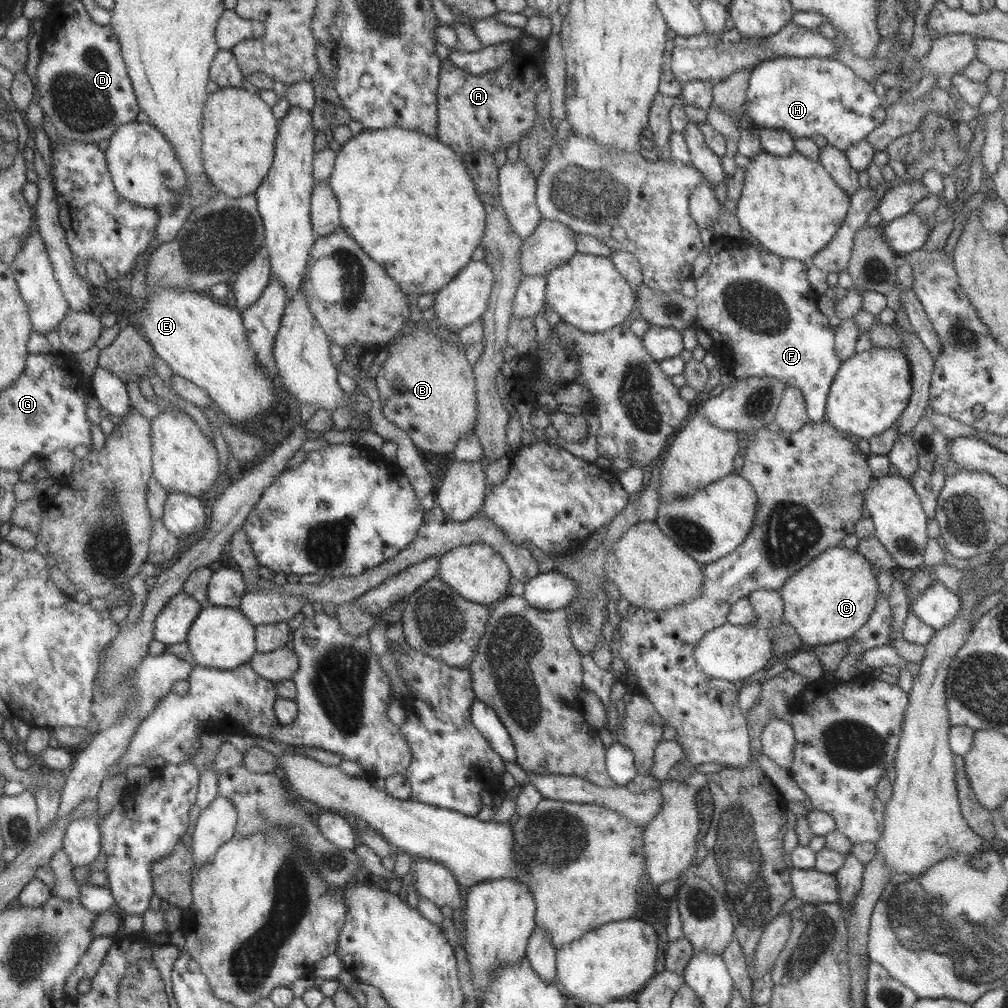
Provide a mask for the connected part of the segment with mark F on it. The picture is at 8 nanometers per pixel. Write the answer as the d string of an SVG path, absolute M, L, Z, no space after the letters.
M713 237L709 247L705 249L710 261L707 268L702 273L702 276L694 279L696 295L692 299L696 304L696 324L705 331L705 334L708 334L711 340L714 340L711 346L713 354L720 360L719 362L725 364L725 368L731 370L731 374L734 375L735 379L747 377L773 377L782 380L788 386L797 388L797 390L801 391L801 395L804 396L808 422L813 422L813 424L823 422L825 418L826 396L829 393L829 387L833 382L833 377L837 374L841 360L836 355L834 349L834 326L829 325L828 318L817 309L822 295L810 287L806 277L805 262L791 258L781 258L771 252L765 253L759 251L759 249L755 249L749 241L745 238L742 239L741 237Z

